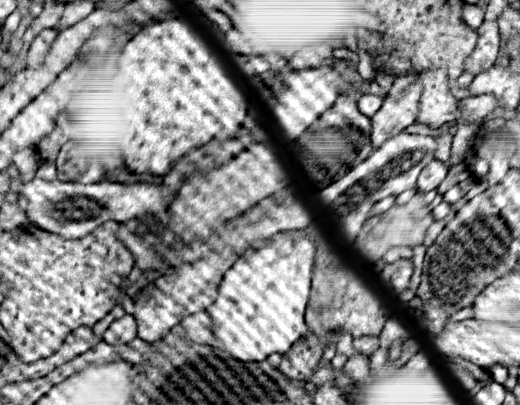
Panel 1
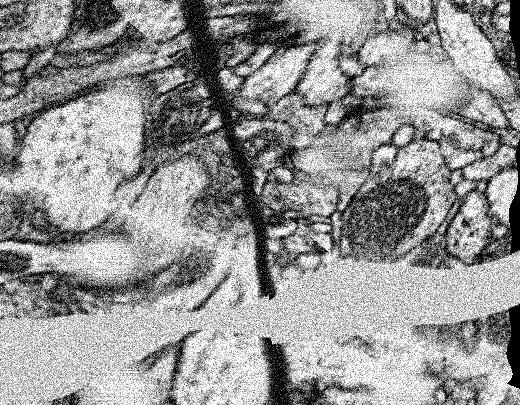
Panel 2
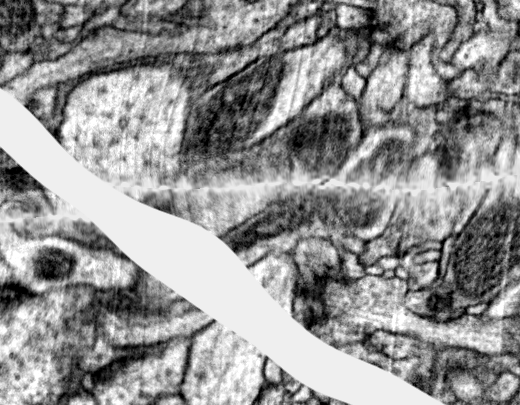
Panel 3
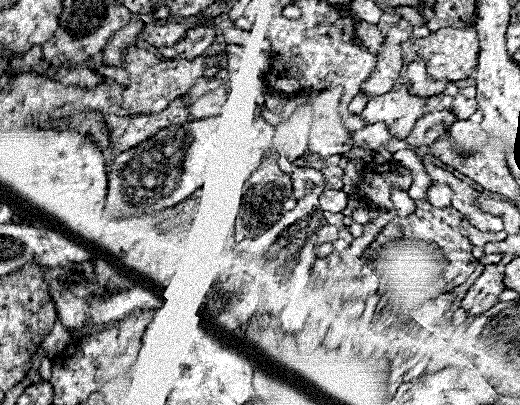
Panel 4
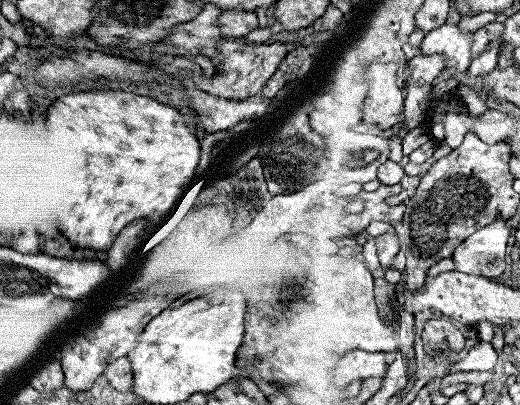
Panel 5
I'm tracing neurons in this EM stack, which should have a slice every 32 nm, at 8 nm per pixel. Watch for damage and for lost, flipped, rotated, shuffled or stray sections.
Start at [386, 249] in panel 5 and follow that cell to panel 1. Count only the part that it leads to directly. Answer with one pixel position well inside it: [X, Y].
[401, 279]

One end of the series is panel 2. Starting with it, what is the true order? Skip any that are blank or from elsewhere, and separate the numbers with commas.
2, 3, 4, 1, 5

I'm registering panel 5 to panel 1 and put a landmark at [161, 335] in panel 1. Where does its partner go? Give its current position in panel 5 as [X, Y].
[87, 384]

